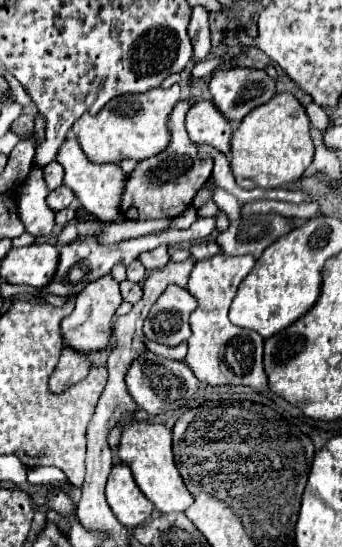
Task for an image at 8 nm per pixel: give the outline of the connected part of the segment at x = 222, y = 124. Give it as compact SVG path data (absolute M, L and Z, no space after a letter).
M194 102L186 112L186 130L190 140L216 146L224 154L230 152L232 124L214 108L212 102Z

